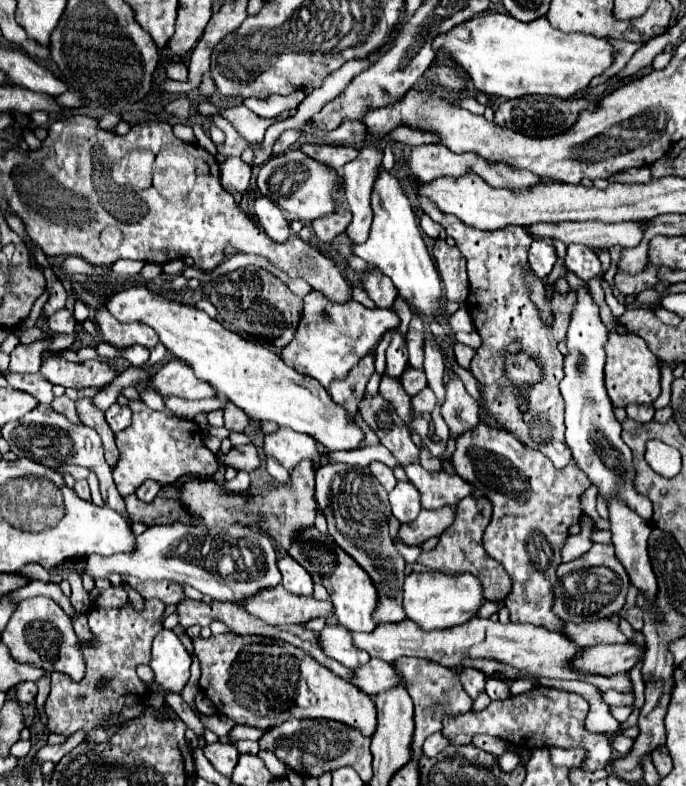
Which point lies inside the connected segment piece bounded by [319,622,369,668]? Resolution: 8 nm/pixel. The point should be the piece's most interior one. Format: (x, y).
(336, 642)

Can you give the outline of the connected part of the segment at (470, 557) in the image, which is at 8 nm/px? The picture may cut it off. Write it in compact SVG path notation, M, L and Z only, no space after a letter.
M465 496L463 500L459 500L457 508L455 508L455 520L453 524L441 534L439 544L431 550L431 552L423 552L419 556L419 564L425 566L427 570L453 570L453 572L471 572L475 574L481 584L483 584L483 594L485 600L505 600L507 594L511 592L511 576L507 574L507 570L493 560L491 556L487 556L487 552L483 550L483 530L487 528L491 520L491 502L485 496Z

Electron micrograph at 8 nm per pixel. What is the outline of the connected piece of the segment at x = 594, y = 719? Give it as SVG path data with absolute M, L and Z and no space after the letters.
M543 678L541 684L551 686L551 688L565 688L565 690L571 690L571 692L587 698L589 704L591 704L589 716L585 720L587 730L603 732L603 734L619 734L621 732L621 724L613 718L613 714L609 710L611 706L605 704L603 694L597 686L581 682L581 680L571 680L569 682L569 680L551 680L551 678Z

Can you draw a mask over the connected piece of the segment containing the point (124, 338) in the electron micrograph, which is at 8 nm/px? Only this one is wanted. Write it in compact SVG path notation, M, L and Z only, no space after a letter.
M105 306L95 310L95 324L101 332L101 340L119 350L131 348L135 344L153 350L159 344L159 336L155 336L151 328L147 328L145 324L119 324Z

